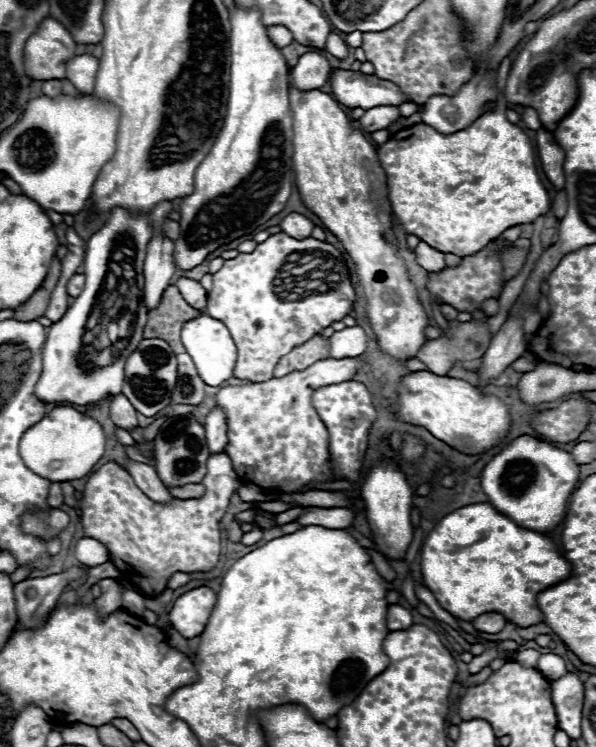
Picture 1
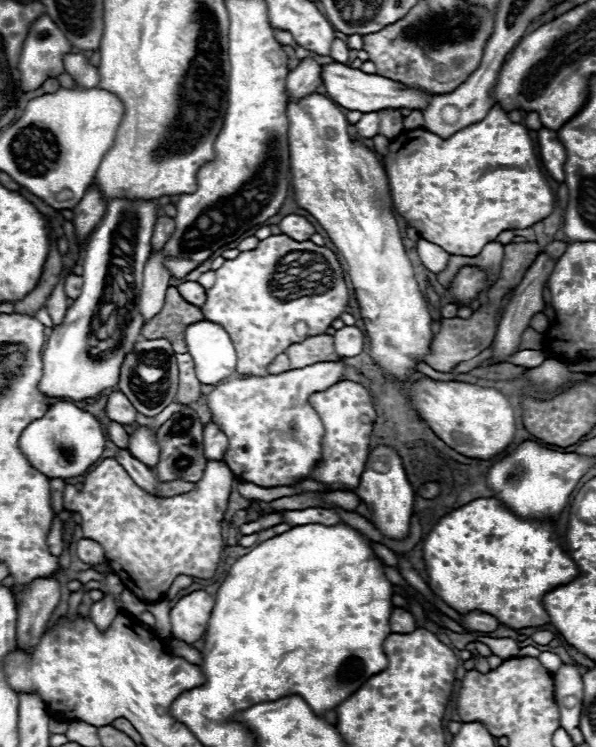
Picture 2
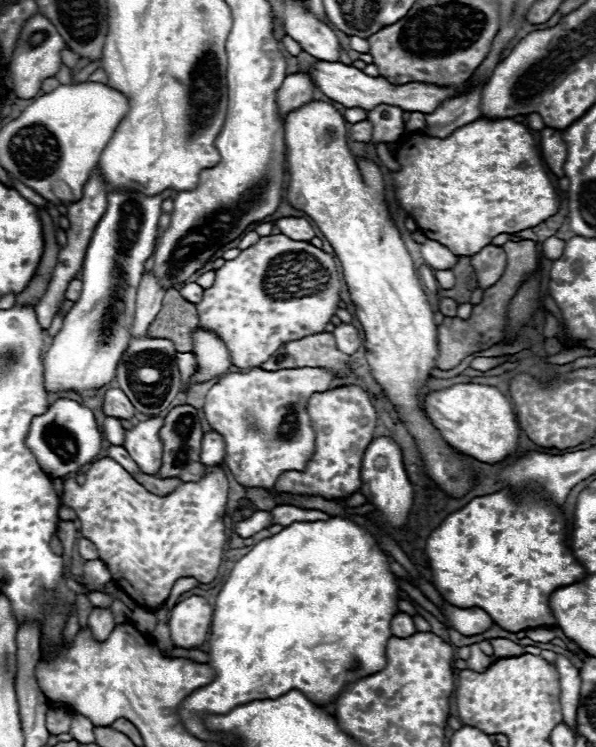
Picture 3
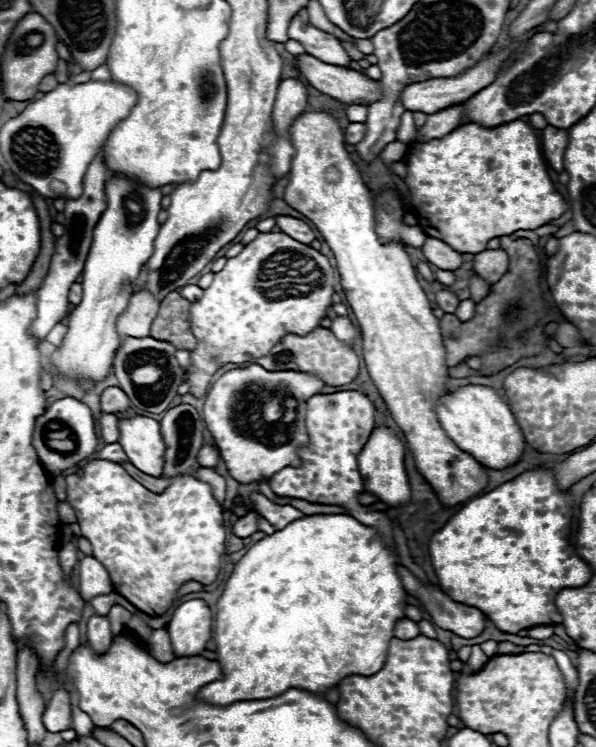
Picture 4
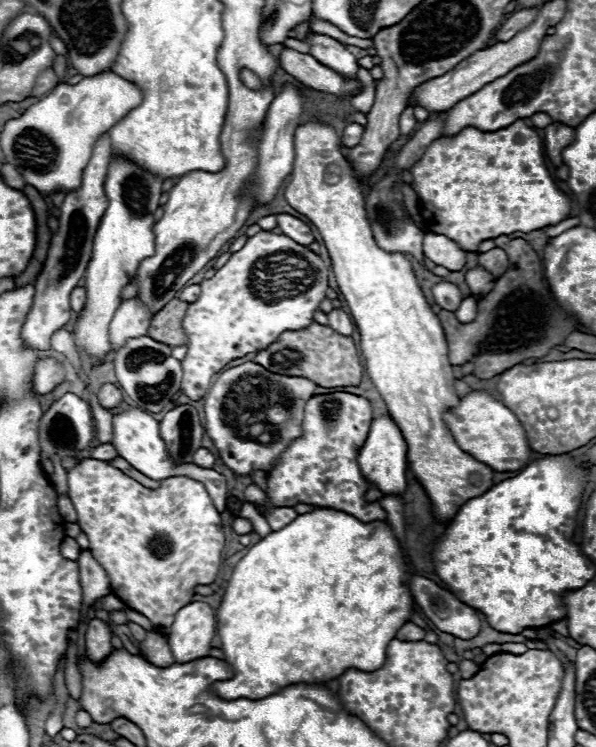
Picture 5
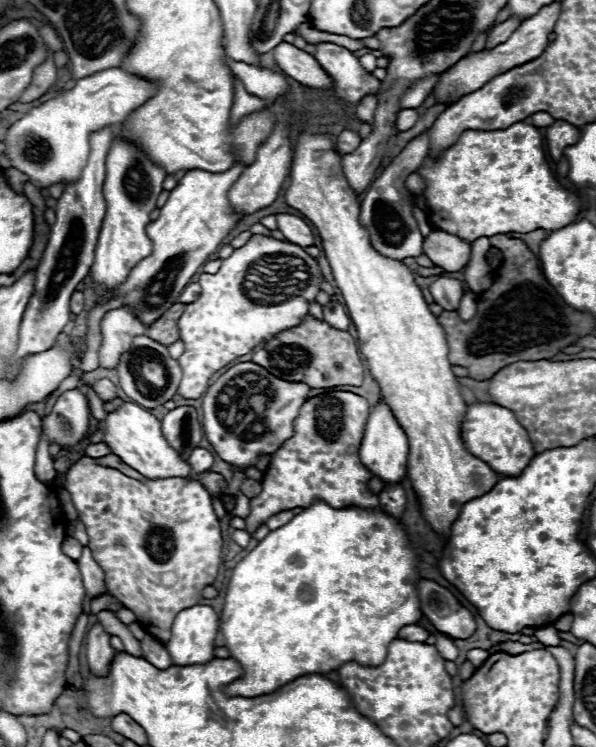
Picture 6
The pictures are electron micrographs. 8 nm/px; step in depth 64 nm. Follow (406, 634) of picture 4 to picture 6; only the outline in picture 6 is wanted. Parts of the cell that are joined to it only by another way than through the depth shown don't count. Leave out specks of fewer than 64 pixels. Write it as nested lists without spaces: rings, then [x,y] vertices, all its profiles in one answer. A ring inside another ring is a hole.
[[[408,624],[398,632],[398,638],[412,640],[412,642],[424,642],[428,638],[428,632],[424,628],[420,628],[418,624]]]

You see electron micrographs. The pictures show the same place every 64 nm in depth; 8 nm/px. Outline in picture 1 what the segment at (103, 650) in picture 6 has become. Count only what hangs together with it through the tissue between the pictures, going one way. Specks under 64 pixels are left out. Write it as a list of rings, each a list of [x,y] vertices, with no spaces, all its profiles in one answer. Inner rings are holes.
[[[114,578],[101,579],[100,584],[102,589],[102,596],[96,598],[96,606],[100,608],[102,614],[108,614],[108,612],[114,612],[122,606],[122,594],[124,594],[124,586],[118,584],[118,580]]]

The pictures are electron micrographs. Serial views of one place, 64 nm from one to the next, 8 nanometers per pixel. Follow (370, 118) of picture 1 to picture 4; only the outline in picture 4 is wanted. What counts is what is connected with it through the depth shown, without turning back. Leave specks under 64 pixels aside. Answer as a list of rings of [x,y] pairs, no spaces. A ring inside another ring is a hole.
[[[352,122],[352,124],[348,124],[348,128],[344,130],[344,136],[346,136],[346,142],[348,144],[358,144],[358,142],[362,142],[364,140],[364,136],[366,136],[366,124],[362,124],[362,122]]]

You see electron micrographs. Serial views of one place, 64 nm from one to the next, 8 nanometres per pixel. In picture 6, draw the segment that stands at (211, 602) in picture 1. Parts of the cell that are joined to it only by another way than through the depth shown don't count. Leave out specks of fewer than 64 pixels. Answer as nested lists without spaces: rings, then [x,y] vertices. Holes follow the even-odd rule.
[[[204,604],[184,608],[172,624],[172,638],[166,648],[178,666],[204,664],[214,658],[214,638],[218,632],[218,614]]]

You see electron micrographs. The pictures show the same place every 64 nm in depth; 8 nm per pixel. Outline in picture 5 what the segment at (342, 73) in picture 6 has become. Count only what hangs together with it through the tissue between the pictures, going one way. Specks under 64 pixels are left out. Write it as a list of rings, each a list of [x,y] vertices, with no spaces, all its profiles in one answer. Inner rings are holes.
[[[314,32],[314,34],[306,34],[304,42],[310,46],[310,54],[318,58],[318,62],[322,62],[324,66],[330,66],[332,70],[346,76],[356,76],[358,60],[338,40]]]

